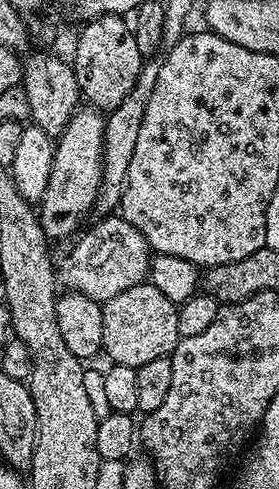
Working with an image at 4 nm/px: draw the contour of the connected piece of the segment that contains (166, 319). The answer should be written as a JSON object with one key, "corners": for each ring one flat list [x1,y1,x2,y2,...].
{"corners":[[145,281,126,289,126,293,118,293,118,297,108,300,103,304,102,313,102,351,109,355,109,360,118,365,130,365,131,367,141,367,155,359,162,359,171,356,172,350,180,344,180,334,178,333,178,313,177,304,162,293,151,281]]}

